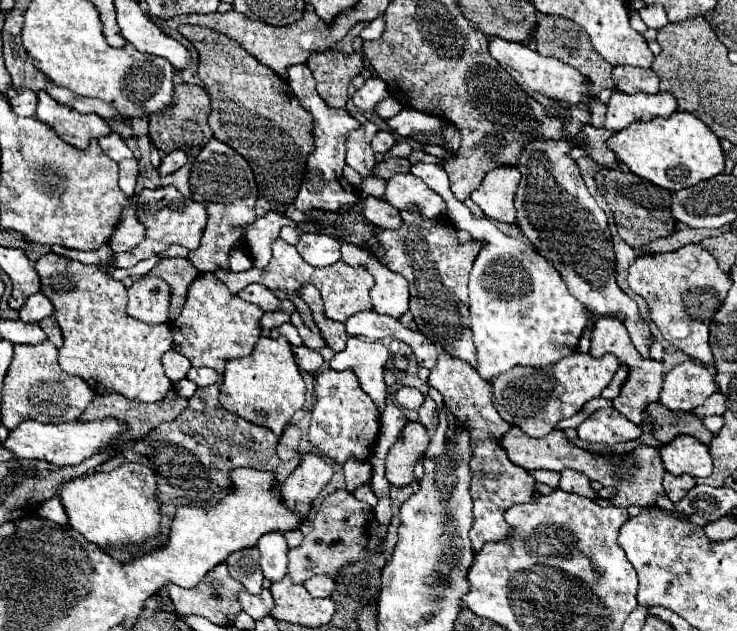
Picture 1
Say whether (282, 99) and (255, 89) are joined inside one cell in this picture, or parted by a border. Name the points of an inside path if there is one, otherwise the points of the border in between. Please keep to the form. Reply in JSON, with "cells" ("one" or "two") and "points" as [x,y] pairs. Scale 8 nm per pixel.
{"cells":"one","points":[[268,96]]}

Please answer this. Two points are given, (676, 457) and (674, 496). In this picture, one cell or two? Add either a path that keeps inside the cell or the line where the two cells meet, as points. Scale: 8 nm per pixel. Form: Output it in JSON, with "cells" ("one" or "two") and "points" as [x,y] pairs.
{"cells":"two","points":[[666,471],[669,471],[671,474],[675,474],[675,476],[688,474],[689,476],[694,476],[696,479]]}

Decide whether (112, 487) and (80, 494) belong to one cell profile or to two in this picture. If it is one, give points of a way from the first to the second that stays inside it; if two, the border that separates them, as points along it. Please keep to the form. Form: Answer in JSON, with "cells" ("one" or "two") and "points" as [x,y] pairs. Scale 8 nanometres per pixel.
{"cells":"one","points":[[96,495]]}

